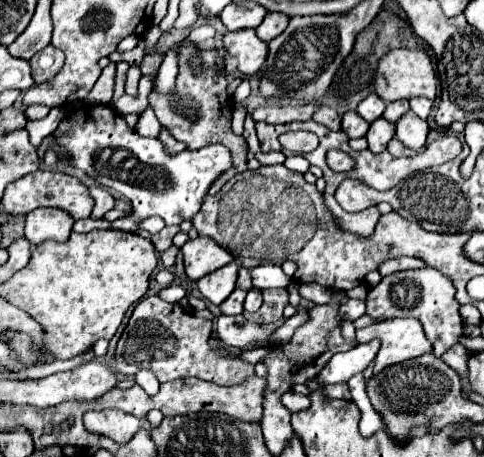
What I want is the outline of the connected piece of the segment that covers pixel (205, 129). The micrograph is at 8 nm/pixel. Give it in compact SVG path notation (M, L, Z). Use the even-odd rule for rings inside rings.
M183 46L181 48L181 54L179 54L179 74L177 74L177 94L179 101L184 101L187 98L191 98L194 101L197 108L199 108L199 118L197 120L189 120L188 117L181 115L178 112L172 111L169 101L169 96L159 96L155 92L149 94L149 104L153 106L155 110L155 116L159 118L159 122L163 126L169 128L169 132L187 144L187 148L201 148L201 146L207 146L207 144L223 144L231 150L233 158L235 158L235 166L223 174L221 178L215 180L215 184L211 186L209 194L215 196L223 184L227 180L231 180L233 176L237 174L243 174L247 170L247 140L243 136L235 136L233 130L231 130L231 98L227 96L225 88L227 88L227 78L225 74L223 76L217 76L217 68L223 66L223 56L211 48L211 50L197 50L195 46Z

